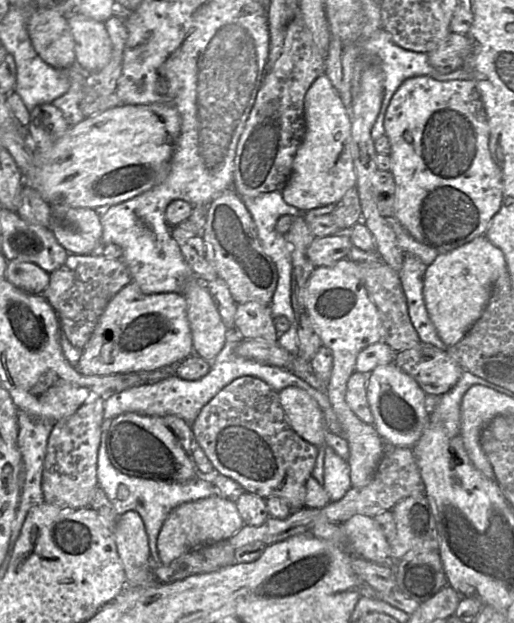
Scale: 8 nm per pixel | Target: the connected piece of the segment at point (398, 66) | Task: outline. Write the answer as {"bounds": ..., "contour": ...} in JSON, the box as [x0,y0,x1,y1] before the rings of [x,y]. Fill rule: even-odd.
{"bounds":[352,28,469,141],"contour":[[[381,28],[378,29],[371,36],[366,38],[361,38],[359,41],[352,43],[352,45],[359,46],[360,49],[365,54],[364,64],[379,66],[384,75],[383,100],[379,114],[371,129],[371,137],[374,141],[376,141],[377,139],[379,139],[384,135],[385,133],[384,120],[385,120],[386,110],[396,90],[406,79],[415,76],[429,76],[440,81],[447,81],[451,79],[469,79],[469,73],[465,68],[459,68],[448,74],[440,74],[429,64],[427,53],[414,52],[403,49],[402,47],[396,45],[393,42],[392,37],[388,32],[386,32],[384,29]]]}

